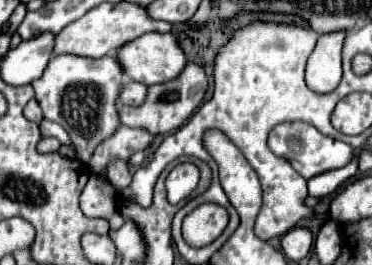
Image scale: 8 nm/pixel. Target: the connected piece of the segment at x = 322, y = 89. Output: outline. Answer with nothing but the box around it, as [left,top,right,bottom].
[306,33,346,93]

